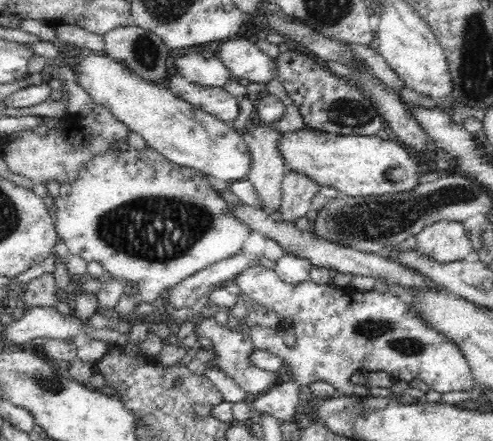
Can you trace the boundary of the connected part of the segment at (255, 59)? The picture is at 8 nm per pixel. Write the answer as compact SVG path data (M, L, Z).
M232 37L216 45L220 60L230 71L232 79L267 85L278 79L278 60L269 57L246 38Z

